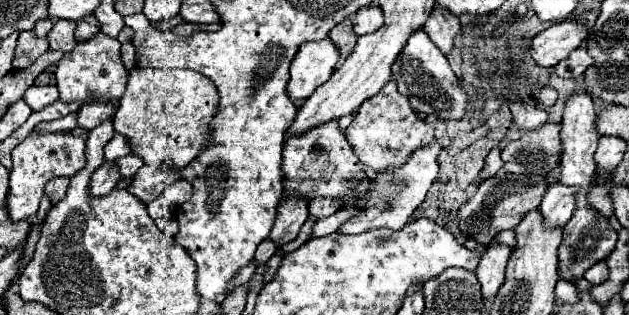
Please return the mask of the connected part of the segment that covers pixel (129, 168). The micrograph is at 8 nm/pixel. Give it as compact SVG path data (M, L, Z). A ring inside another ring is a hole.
M129 153L129 155L125 155L125 157L121 157L119 161L117 161L117 165L119 165L119 173L121 173L121 177L133 177L137 171L139 171L139 167L143 165L143 159L139 157L139 155L133 155L133 153Z

